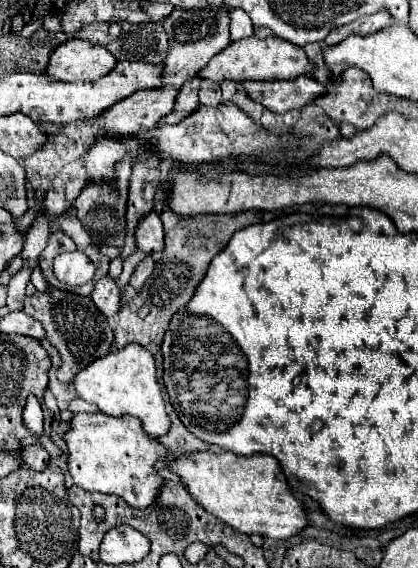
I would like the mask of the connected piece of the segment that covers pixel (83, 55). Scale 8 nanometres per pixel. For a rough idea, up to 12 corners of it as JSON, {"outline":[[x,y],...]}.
{"outline":[[72,38],[50,54],[46,74],[98,80],[118,60],[104,46]]}

